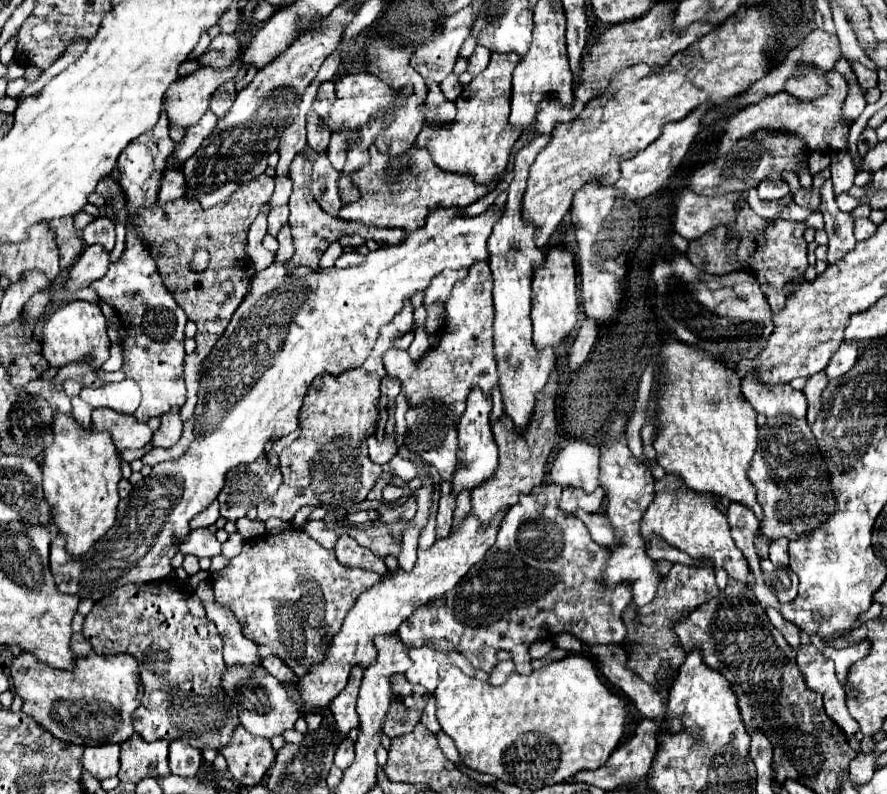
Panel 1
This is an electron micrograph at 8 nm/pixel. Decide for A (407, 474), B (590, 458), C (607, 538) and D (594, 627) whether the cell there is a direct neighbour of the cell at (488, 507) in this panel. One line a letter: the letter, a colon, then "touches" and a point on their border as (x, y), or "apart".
A: apart
B: touches (548, 464)
C: apart
D: touches (525, 494)

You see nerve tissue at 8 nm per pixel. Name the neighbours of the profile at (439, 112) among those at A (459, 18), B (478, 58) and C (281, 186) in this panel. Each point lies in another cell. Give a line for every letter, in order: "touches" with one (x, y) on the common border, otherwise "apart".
A: touches (432, 79)
B: apart
C: apart

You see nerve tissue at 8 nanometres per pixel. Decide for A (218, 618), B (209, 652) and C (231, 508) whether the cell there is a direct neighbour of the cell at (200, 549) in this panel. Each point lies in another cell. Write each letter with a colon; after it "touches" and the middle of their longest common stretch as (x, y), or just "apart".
A: apart
B: apart
C: apart

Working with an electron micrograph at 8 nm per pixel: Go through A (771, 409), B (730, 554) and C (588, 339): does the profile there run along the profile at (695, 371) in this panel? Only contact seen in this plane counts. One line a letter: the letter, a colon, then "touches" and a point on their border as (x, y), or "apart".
A: touches (746, 399)
B: touches (688, 487)
C: apart

